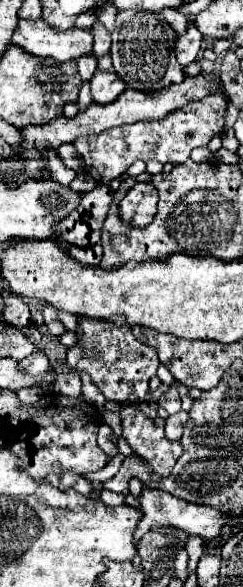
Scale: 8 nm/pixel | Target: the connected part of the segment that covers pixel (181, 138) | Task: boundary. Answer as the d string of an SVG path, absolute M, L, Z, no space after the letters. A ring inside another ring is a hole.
M212 93L158 121L136 121L132 125L108 129L106 133L94 137L78 137L74 141L74 147L84 161L84 171L96 183L108 185L112 179L120 177L120 173L124 173L138 159L160 161L160 163L186 161L194 147L208 145L210 139L222 131L224 113L226 113L226 99L220 93Z

